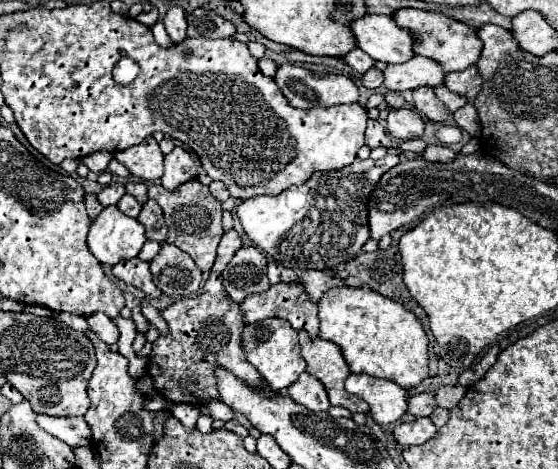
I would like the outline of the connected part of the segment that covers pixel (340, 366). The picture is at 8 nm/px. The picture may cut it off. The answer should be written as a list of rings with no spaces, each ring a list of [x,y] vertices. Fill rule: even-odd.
[[[299,331],[299,341],[301,355],[307,361],[307,371],[325,385],[331,405],[345,407],[351,413],[369,413],[369,405],[363,399],[345,391],[345,379],[351,371],[339,347],[321,337],[309,337],[307,331]]]

